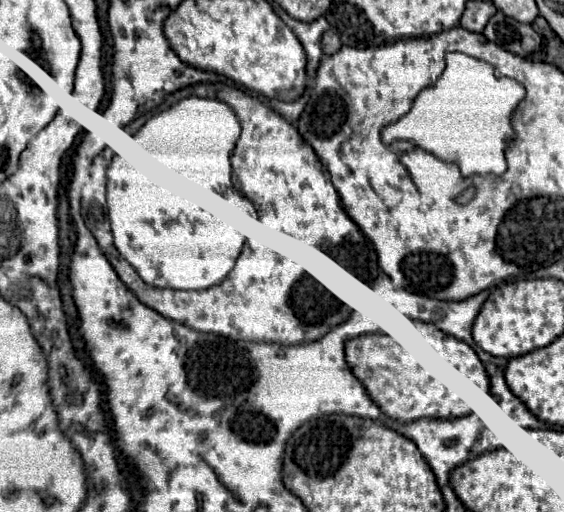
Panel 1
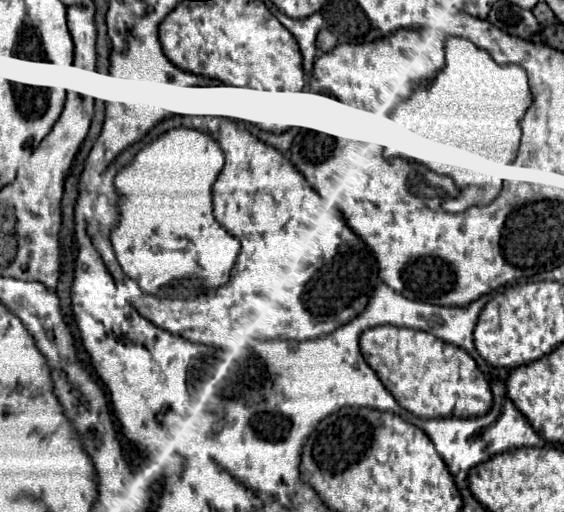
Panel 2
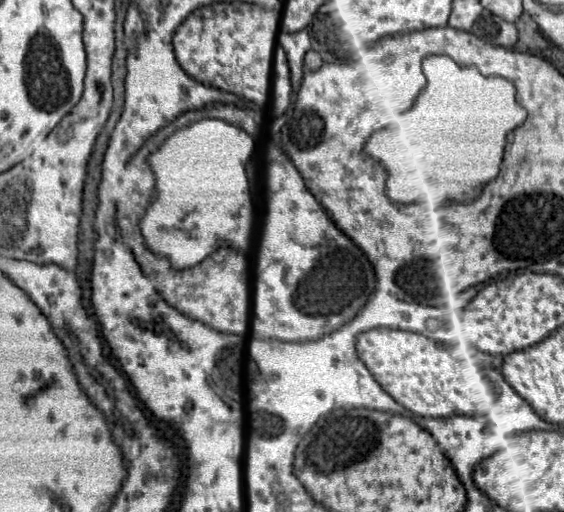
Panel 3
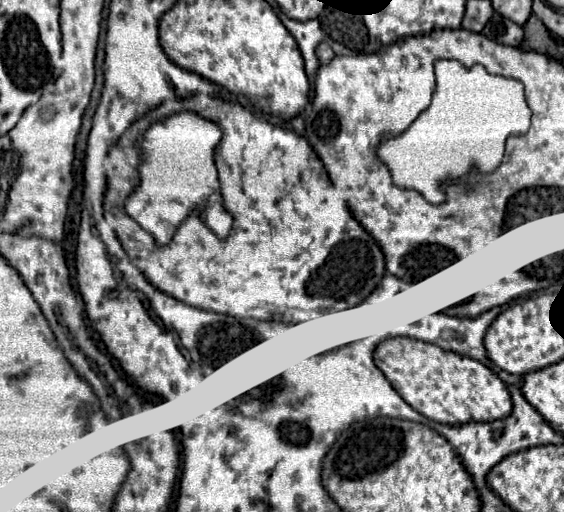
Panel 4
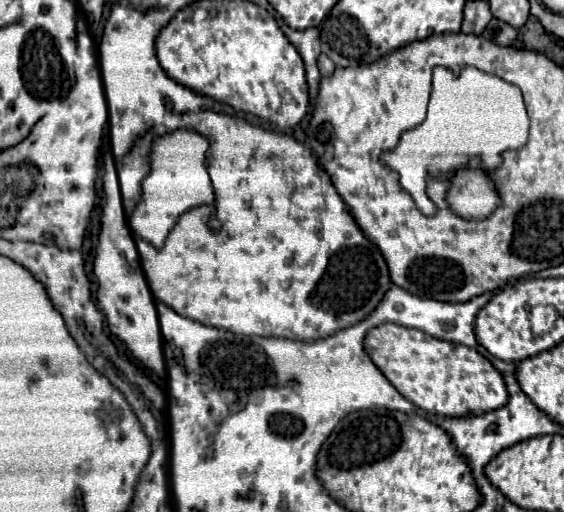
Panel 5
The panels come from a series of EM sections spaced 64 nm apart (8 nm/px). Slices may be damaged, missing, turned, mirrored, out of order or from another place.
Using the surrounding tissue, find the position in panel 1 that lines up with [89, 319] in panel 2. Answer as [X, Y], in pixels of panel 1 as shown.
[93, 307]

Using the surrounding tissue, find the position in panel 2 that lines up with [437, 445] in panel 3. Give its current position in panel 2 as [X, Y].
[441, 448]

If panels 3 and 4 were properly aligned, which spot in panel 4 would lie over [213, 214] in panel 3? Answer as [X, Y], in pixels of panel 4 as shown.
[182, 201]

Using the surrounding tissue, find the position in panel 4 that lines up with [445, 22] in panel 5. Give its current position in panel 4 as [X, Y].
[448, 17]

